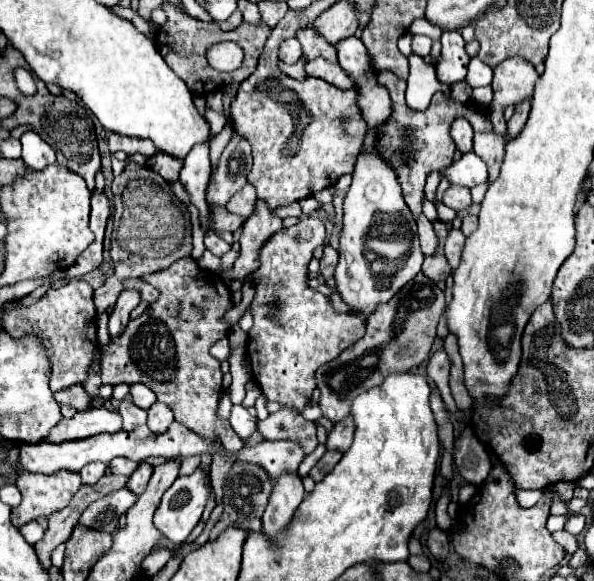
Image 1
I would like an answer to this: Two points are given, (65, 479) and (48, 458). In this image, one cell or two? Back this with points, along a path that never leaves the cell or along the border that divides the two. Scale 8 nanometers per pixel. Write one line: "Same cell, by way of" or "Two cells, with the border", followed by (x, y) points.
Two cells, with the border (25, 470), (27, 472), (32, 473), (52, 474), (56, 473), (57, 470), (67, 469), (79, 473)

